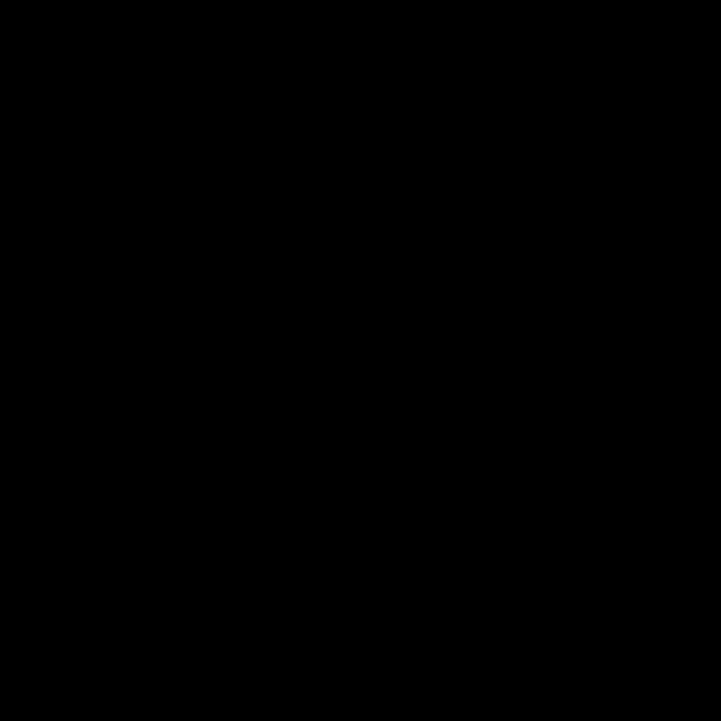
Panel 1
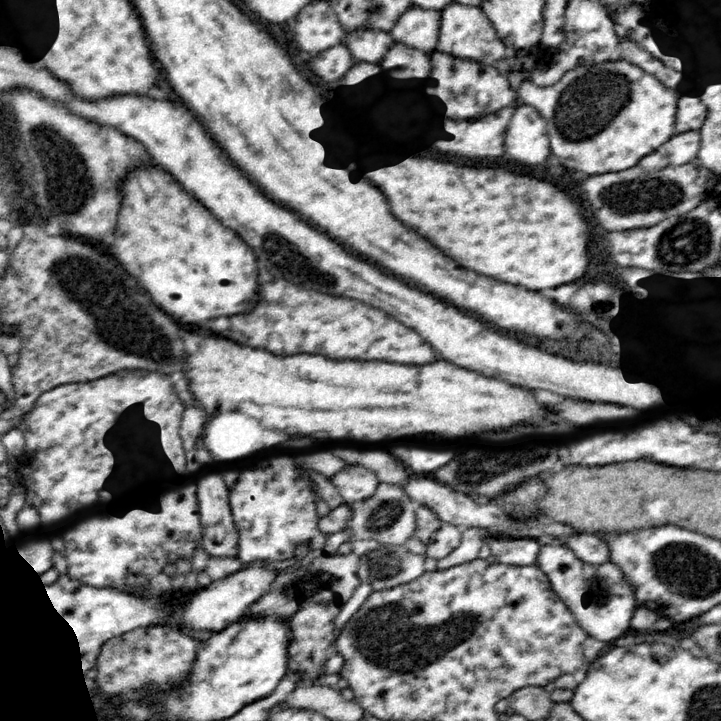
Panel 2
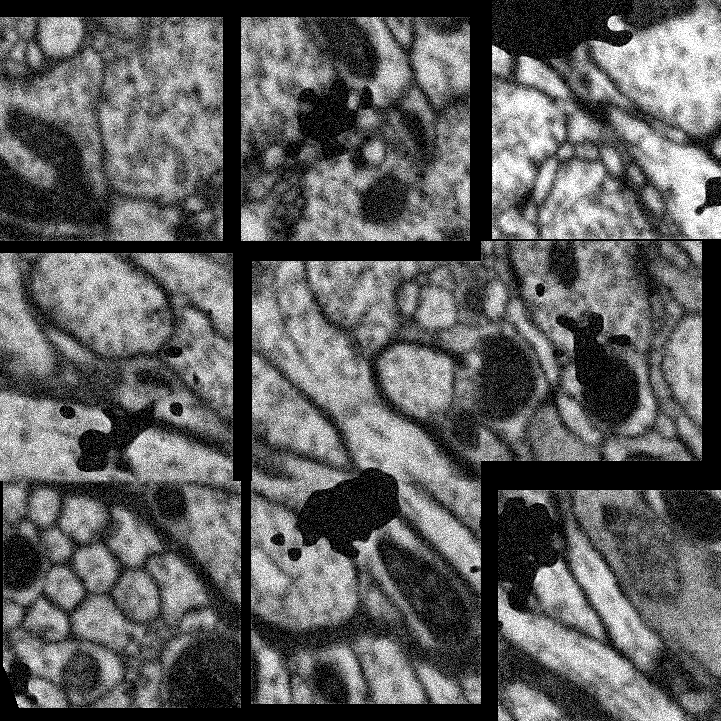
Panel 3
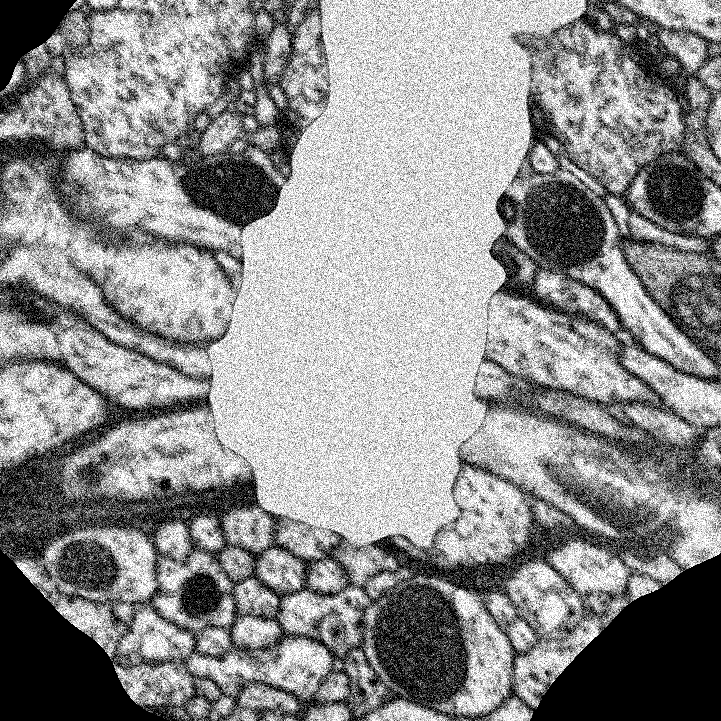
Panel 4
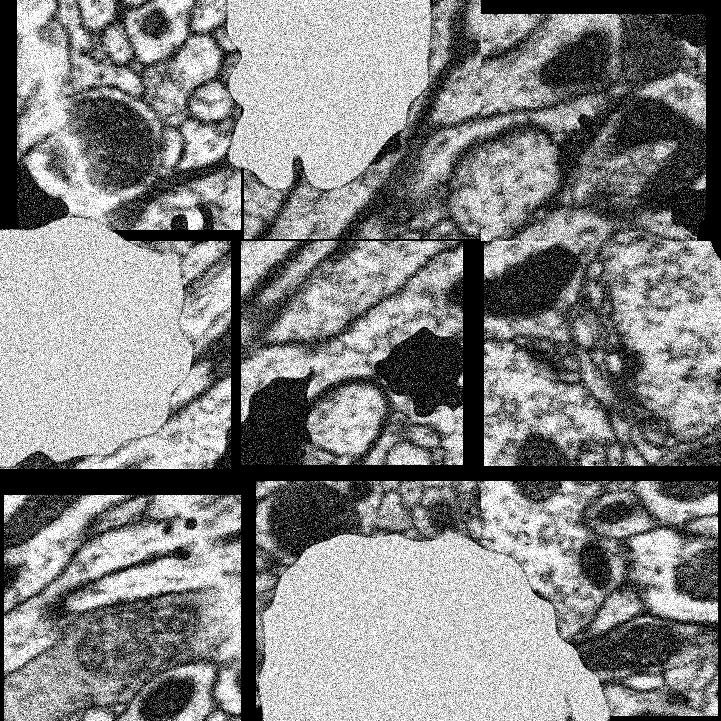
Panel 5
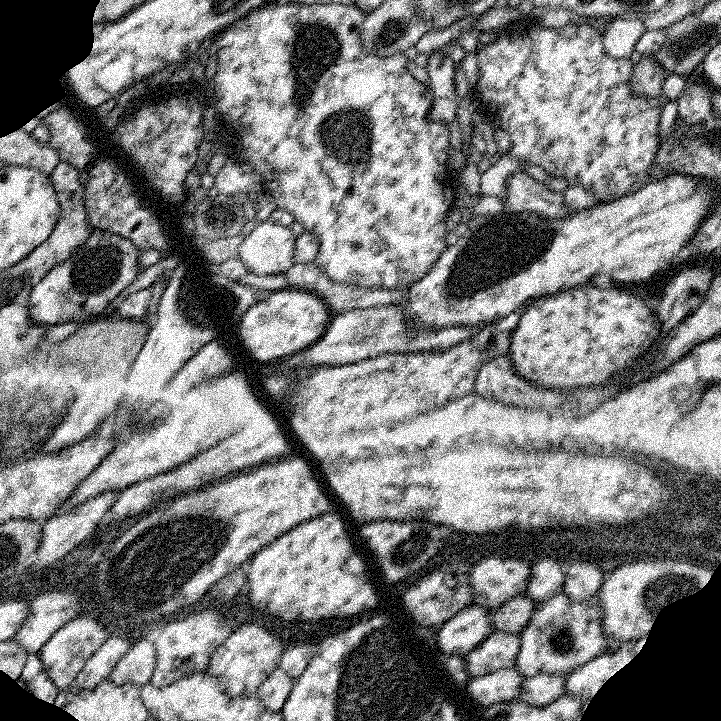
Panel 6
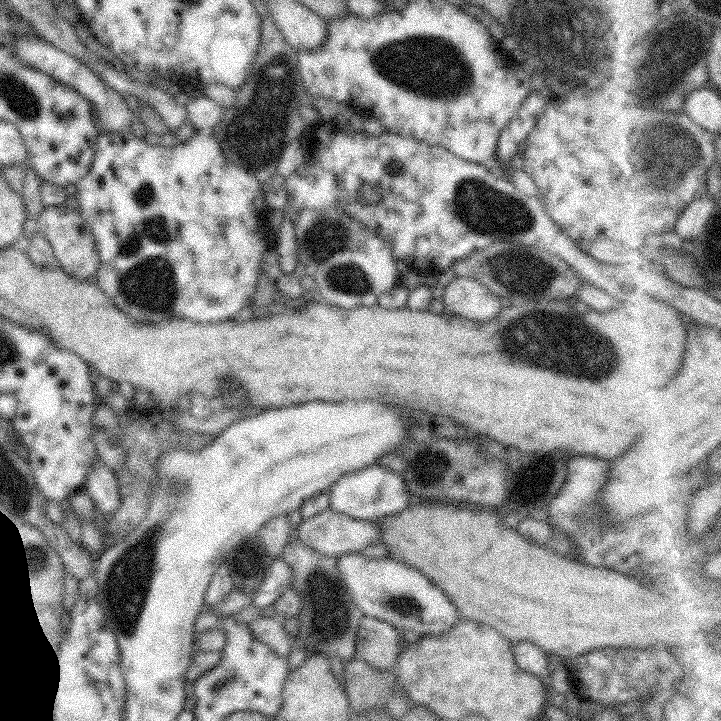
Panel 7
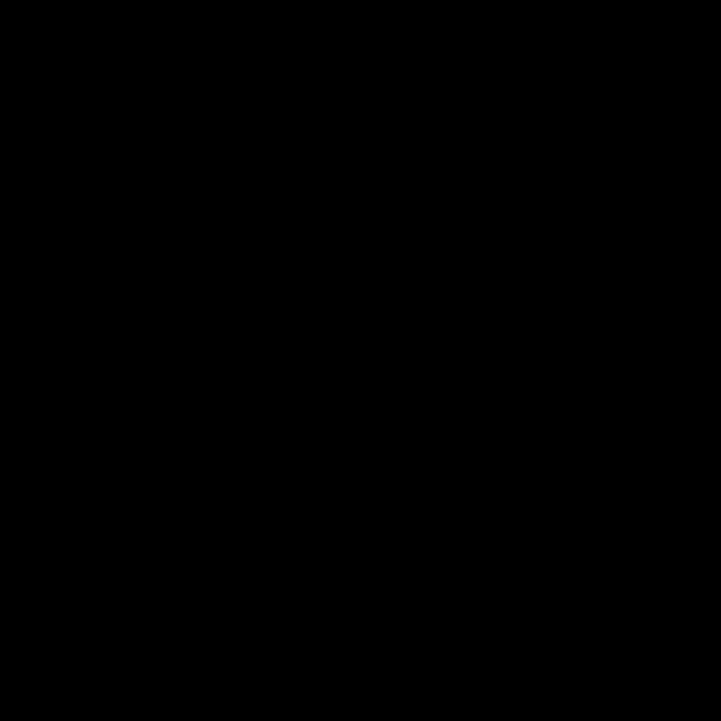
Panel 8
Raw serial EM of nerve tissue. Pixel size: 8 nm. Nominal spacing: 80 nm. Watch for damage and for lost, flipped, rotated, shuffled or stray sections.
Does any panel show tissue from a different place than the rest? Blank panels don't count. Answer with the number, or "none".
7

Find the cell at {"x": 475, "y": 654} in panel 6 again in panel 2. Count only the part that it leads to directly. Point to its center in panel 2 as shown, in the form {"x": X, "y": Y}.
{"x": 419, "y": 28}

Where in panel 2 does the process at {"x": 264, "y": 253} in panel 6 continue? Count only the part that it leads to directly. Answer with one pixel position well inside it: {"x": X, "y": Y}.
{"x": 353, "y": 483}

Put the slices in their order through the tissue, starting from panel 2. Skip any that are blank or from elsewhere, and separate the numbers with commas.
2, 3, 5, 4, 6

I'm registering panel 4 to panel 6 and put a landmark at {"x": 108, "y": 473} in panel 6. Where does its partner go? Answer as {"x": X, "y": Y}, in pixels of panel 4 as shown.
{"x": 644, "y": 394}

